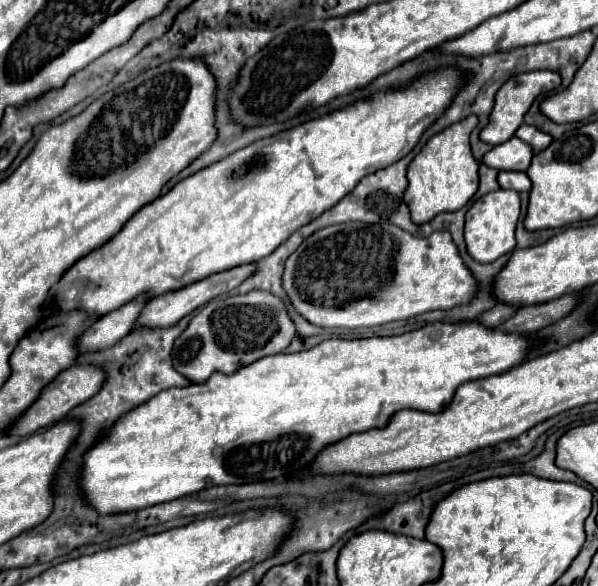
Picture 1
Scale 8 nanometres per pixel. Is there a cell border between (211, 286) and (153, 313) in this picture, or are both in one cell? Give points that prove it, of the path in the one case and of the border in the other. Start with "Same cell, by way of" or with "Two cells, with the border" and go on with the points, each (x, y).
Same cell, by way of (156, 315)

